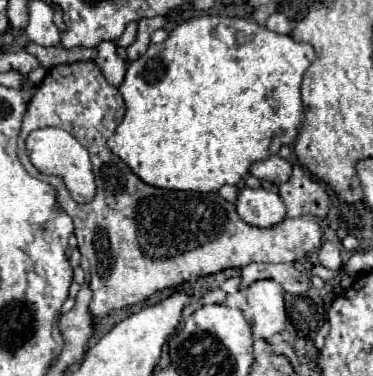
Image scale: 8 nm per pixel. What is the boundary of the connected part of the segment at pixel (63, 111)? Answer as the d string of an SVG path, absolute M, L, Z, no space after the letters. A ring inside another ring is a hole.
M93 60L87 62L73 62L73 64L59 64L47 70L47 76L39 84L35 96L27 104L27 112L23 118L23 128L19 134L19 160L25 166L25 170L43 180L49 182L51 186L57 188L59 192L59 204L61 208L73 218L75 224L75 236L79 240L79 252L87 256L91 264L91 290L93 290L93 300L89 304L91 312L95 316L107 316L113 310L121 310L125 306L139 304L141 300L147 300L155 292L161 292L165 288L175 288L185 282L193 282L201 276L207 274L217 274L227 268L243 268L251 262L293 262L293 260L303 260L309 256L315 248L321 246L321 228L311 216L301 216L301 218L285 218L277 226L271 228L257 228L249 226L243 222L235 210L235 204L223 200L219 194L209 192L209 194L197 194L197 192L183 192L183 190L163 190L145 184L139 176L133 174L133 170L119 158L115 156L107 140L115 132L115 128L121 124L125 116L125 102L121 98L121 92L115 86L109 86L105 82L101 70ZM45 126L55 126L63 128L69 134L73 134L81 144L89 150L91 162L93 162L93 172L95 172L95 182L97 182L97 196L91 204L77 204L71 196L69 190L65 188L65 182L59 176L47 176L41 174L29 160L25 152L25 138L29 136L31 130L45 128Z

